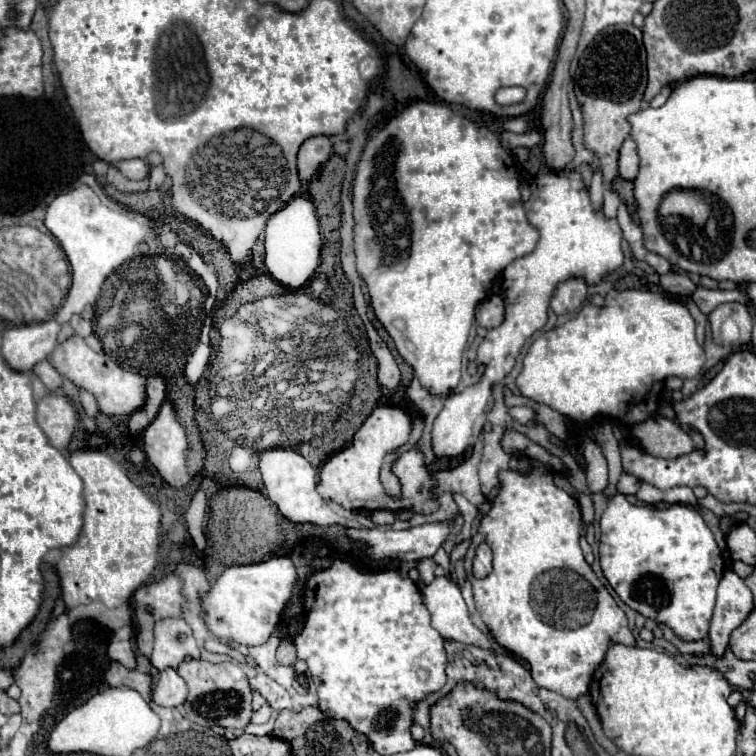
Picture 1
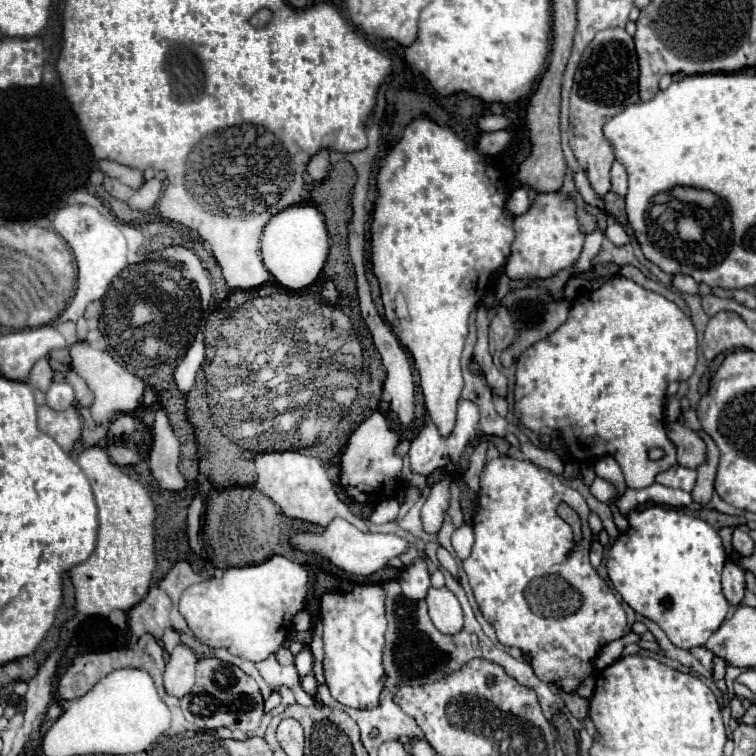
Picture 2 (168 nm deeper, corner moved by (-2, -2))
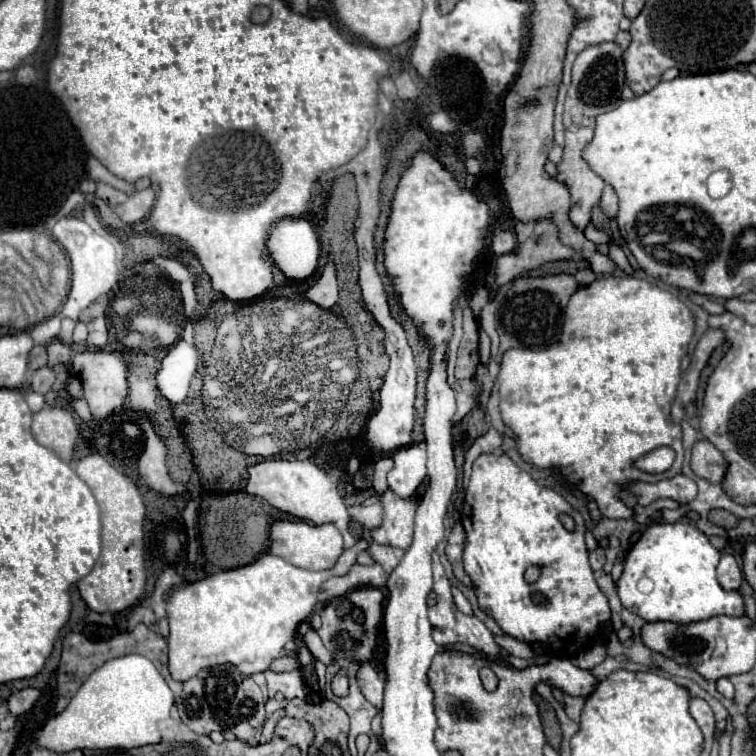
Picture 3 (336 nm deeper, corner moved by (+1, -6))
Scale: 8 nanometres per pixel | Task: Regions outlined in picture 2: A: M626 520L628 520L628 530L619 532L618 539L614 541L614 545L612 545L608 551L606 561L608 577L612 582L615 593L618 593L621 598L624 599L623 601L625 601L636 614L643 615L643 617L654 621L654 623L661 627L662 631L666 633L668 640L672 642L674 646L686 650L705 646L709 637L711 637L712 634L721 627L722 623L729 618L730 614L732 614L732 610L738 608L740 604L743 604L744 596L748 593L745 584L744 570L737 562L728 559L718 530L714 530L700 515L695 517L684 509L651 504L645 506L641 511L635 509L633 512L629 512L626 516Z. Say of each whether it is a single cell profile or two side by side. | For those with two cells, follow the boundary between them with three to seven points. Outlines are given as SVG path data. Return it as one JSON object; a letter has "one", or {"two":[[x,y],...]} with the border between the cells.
{"A":{"two":[[728,559],[723,564],[721,570],[720,585],[723,596],[734,608]]}}

